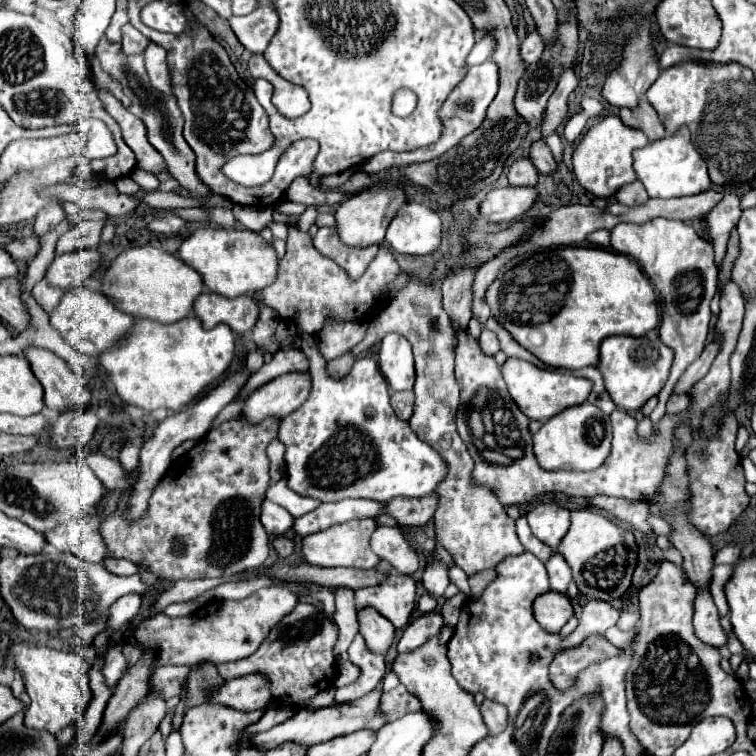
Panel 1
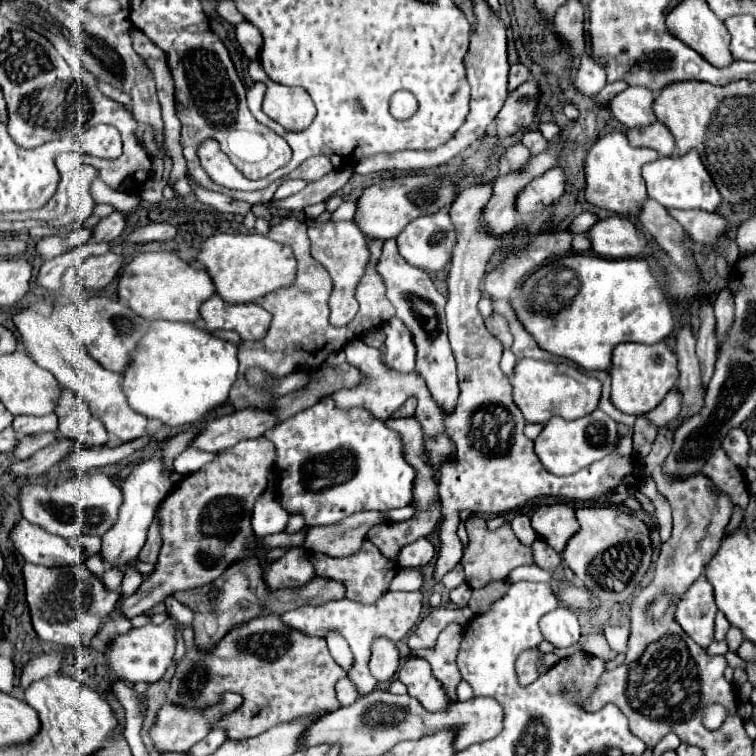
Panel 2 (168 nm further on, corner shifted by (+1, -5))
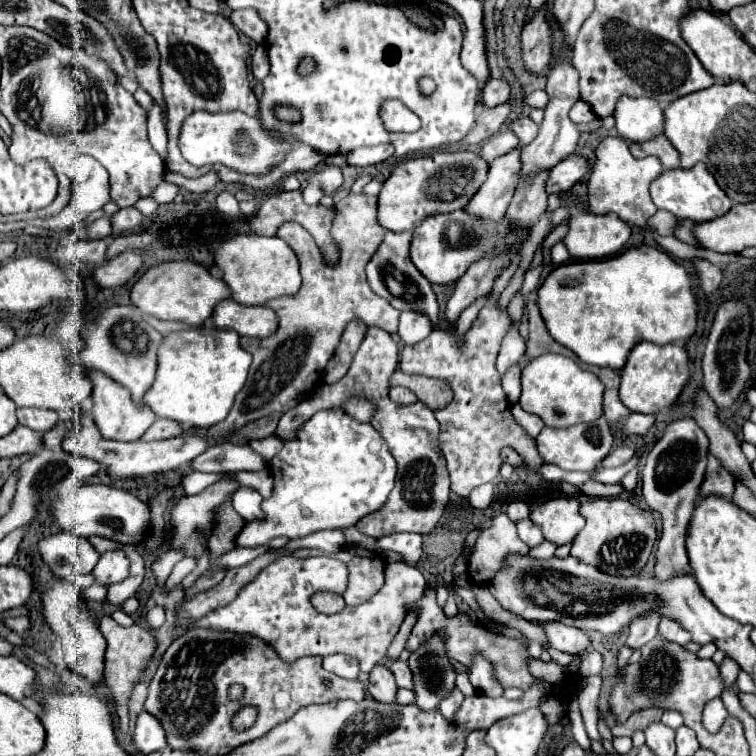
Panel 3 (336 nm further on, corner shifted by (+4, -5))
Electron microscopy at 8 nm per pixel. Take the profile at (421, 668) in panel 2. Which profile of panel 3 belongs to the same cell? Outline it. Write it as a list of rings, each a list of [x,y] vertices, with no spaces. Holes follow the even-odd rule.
[[[393,661],[393,663],[389,663],[389,671],[395,675],[397,687],[405,687],[405,689],[411,689],[413,687],[413,683],[411,683],[411,671],[409,671],[407,663]]]

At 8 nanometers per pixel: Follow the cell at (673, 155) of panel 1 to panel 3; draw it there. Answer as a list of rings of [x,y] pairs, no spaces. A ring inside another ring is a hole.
[[[699,163],[691,169],[667,169],[667,171],[663,171],[661,177],[657,177],[651,183],[651,199],[659,209],[673,213],[677,219],[691,219],[697,223],[721,217],[733,207],[733,201],[717,185],[715,177],[707,171],[707,167],[703,163]]]

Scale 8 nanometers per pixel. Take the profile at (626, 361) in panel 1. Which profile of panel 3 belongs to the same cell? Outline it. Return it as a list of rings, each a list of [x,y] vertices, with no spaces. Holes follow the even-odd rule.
[[[639,343],[621,371],[621,387],[619,395],[625,407],[635,413],[659,413],[663,407],[671,407],[683,387],[691,377],[689,371],[689,357],[683,345],[655,345],[655,343]]]

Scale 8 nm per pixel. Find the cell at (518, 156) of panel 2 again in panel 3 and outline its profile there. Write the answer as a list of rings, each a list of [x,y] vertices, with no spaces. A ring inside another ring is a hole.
[[[507,129],[507,131],[501,131],[495,137],[491,137],[491,141],[485,141],[481,155],[487,163],[491,163],[495,157],[501,157],[501,155],[505,155],[511,149],[517,149],[517,147],[519,147],[519,139],[515,137],[515,133],[511,133]]]

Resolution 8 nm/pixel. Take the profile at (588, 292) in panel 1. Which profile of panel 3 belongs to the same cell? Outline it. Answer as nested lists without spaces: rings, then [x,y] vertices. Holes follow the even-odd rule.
[[[639,245],[609,259],[577,261],[557,267],[539,289],[539,309],[551,337],[557,343],[571,349],[583,363],[619,371],[627,363],[631,349],[641,341],[667,345],[693,337],[699,313],[693,285],[693,273],[675,263],[667,253],[649,245]]]

